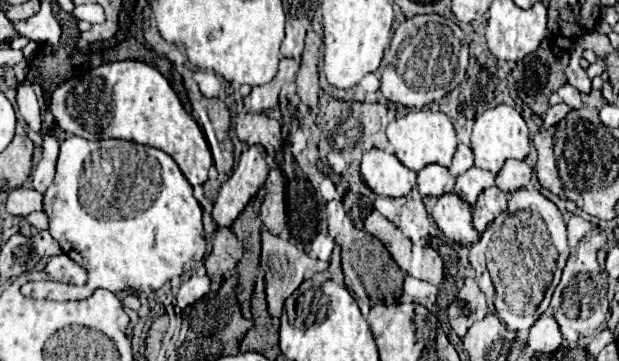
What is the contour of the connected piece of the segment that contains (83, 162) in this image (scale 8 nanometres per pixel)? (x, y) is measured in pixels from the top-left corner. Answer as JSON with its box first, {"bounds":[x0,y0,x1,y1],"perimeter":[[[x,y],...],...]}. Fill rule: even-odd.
{"bounds":[21,136,204,301],"perimeter":[[[66,136],[60,144],[56,178],[44,194],[44,212],[48,214],[48,232],[72,260],[88,272],[88,282],[82,286],[55,281],[31,281],[21,292],[33,299],[55,301],[83,300],[96,288],[122,292],[126,288],[138,292],[154,292],[168,280],[192,272],[204,260],[203,211],[192,194],[190,182],[180,172],[178,164],[162,150],[128,142],[128,140],[86,140]]]}

